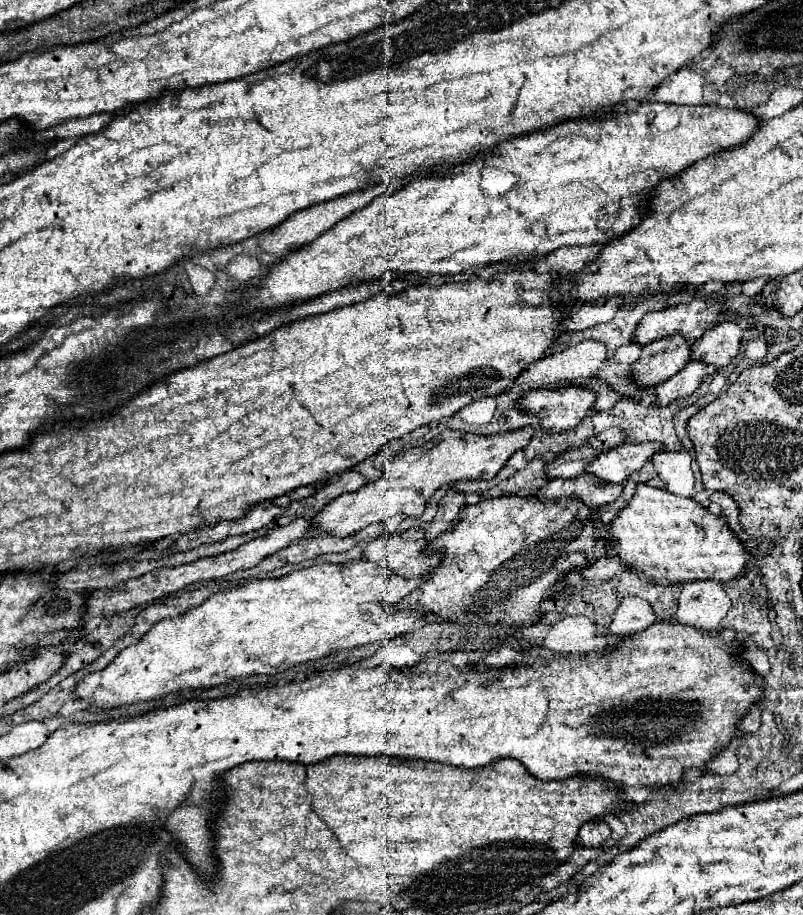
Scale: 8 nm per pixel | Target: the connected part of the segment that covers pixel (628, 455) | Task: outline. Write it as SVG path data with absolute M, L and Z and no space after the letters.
M644 442L644 444L622 444L608 452L602 452L598 458L594 458L586 472L598 478L606 484L622 484L632 472L640 470L650 456L660 452L660 444Z

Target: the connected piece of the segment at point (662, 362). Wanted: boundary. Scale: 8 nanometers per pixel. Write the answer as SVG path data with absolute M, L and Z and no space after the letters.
M682 336L662 338L642 348L640 358L630 366L630 378L640 388L652 388L680 372L690 360L690 346Z

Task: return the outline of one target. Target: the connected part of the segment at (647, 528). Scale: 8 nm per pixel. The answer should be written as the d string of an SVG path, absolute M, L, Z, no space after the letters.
M646 484L636 486L630 502L612 520L608 540L614 542L614 546L608 546L608 554L612 550L628 568L666 584L682 584L688 580L728 582L750 560L750 554L728 530L722 516L710 514L692 498L680 498Z

